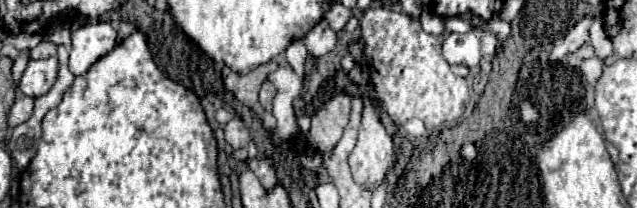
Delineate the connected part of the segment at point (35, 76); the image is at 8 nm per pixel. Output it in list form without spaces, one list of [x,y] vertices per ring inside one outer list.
[[[56,57],[30,61],[22,75],[18,89],[28,97],[40,97],[52,89],[56,77],[58,77],[58,59]]]

